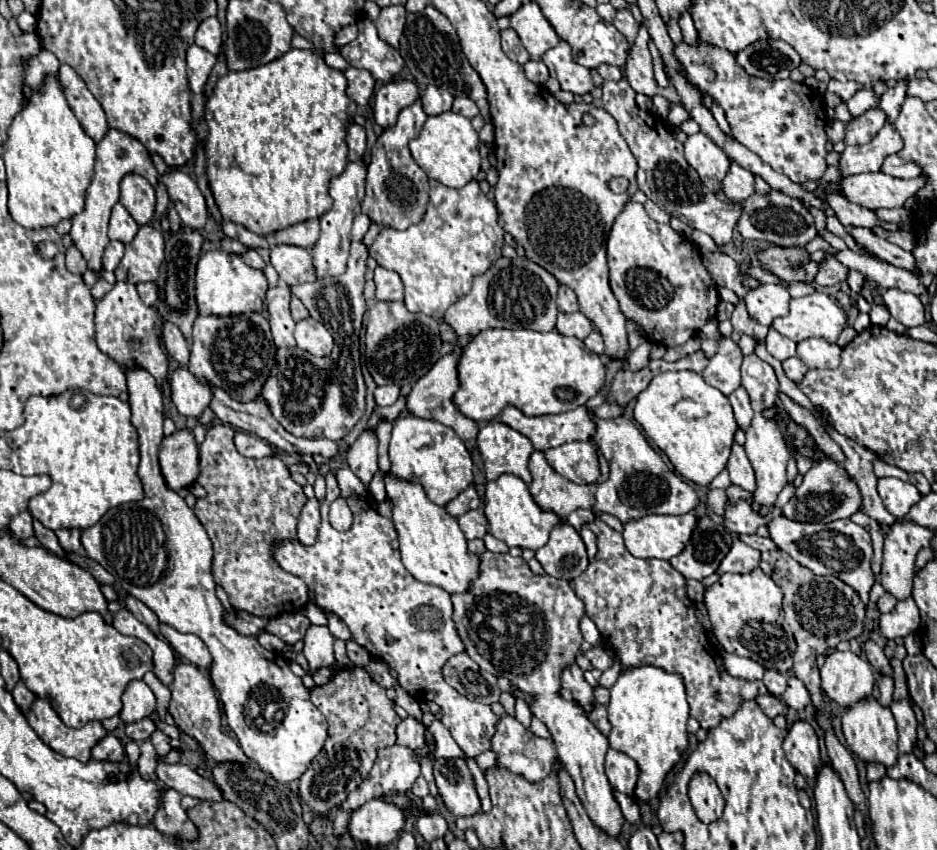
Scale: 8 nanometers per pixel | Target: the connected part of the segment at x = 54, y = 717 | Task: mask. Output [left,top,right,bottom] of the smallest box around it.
[28,698,108,762]

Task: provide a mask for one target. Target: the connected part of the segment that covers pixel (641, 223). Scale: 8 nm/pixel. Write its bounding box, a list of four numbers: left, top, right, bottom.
[606,202,720,348]

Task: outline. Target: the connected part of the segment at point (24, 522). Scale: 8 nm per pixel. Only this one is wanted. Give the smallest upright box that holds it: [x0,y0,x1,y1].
[6,510,34,540]

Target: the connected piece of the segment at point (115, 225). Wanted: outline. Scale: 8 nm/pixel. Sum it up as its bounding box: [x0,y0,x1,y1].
[108,202,138,244]

